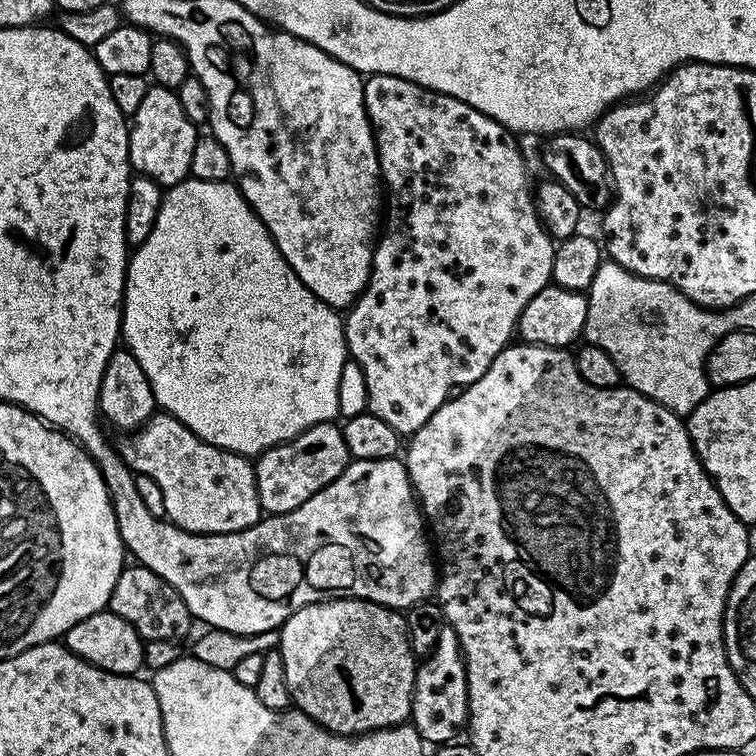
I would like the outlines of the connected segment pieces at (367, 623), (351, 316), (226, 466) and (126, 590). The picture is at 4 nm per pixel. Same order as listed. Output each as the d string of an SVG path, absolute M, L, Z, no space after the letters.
M323 600L300 608L283 626L278 629L280 643L278 651L282 654L282 666L286 666L286 686L292 695L293 705L304 712L314 722L318 722L326 730L336 732L340 736L361 736L363 732L376 732L380 728L395 728L405 723L412 715L412 691L418 667L417 657L412 655L412 644L408 641L408 627L404 625L404 616L397 609L387 608L369 600Z
M372 74L364 80L364 105L376 138L380 175L386 189L388 229L385 230L384 237L382 232L372 253L372 273L364 292L343 317L344 343L348 345L348 356L356 359L356 364L364 375L364 388L368 391L367 411L382 418L382 422L386 422L396 432L411 434L418 431L444 405L444 401L453 395L454 390L463 389L482 378L490 362L494 362L501 350L509 347L526 302L530 302L530 298L534 298L534 294L538 294L543 288L549 287L556 244L550 233L544 229L540 215L536 213L534 180L528 177L524 156L516 145L517 137L498 122L494 122L494 118L474 110L474 106L466 106L466 102L458 98L450 98L441 92L431 92L429 88L390 74Z
M153 414L138 429L129 431L118 443L120 457L132 468L132 471L154 478L158 482L158 490L162 490L164 499L164 516L187 532L201 532L203 536L210 534L230 534L238 530L246 530L254 526L262 518L258 486L256 485L256 469L253 461L237 452L228 452L213 444L207 444L198 438L178 418L167 414Z
M138 563L126 566L118 574L118 582L114 582L114 590L108 599L107 611L118 614L118 618L126 618L130 626L140 635L140 639L183 641L183 636L194 627L194 621L186 602L182 602L182 594L170 586L154 570L144 568Z

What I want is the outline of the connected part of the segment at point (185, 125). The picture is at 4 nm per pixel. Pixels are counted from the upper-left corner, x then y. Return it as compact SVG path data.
M150 86L146 98L130 117L128 129L128 162L139 175L148 176L161 186L180 184L190 176L190 158L194 155L197 125L186 118L182 102L170 88Z

